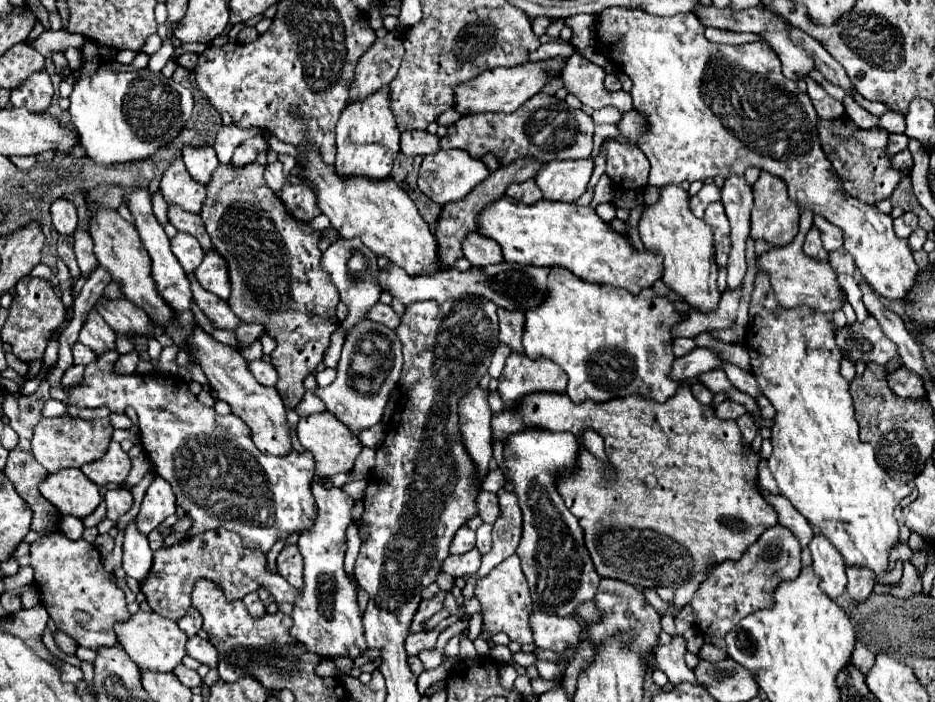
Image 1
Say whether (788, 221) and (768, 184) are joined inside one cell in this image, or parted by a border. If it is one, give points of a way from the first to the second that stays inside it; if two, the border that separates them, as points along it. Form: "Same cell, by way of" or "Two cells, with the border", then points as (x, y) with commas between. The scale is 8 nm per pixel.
Same cell, by way of (769, 196)

